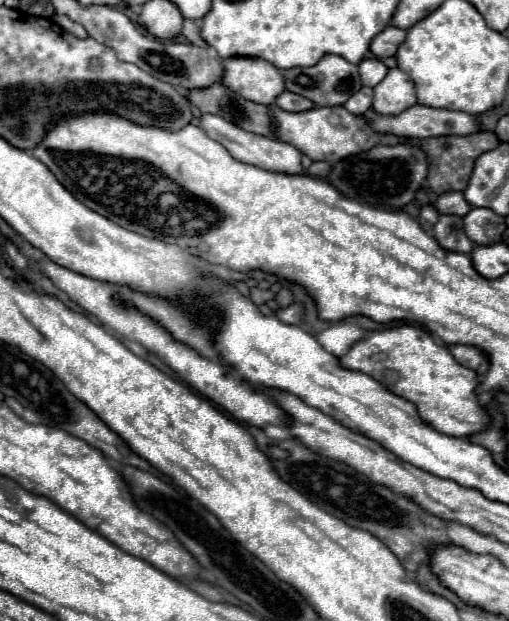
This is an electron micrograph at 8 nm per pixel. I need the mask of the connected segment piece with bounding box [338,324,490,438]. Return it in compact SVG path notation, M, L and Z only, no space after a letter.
M402 324L366 332L366 336L358 340L338 360L342 368L370 374L376 382L382 382L382 386L386 386L392 394L398 394L400 398L412 402L418 408L422 422L434 426L434 430L442 434L466 438L480 432L490 422L486 412L478 406L478 396L474 394L474 388L478 386L478 376L472 370L454 362L448 348L436 344L432 336L420 326Z

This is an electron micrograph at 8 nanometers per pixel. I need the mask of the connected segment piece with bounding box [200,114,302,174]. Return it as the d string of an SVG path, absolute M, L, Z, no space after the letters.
M202 114L200 116L200 128L206 132L208 138L220 142L236 160L246 162L246 164L254 164L260 168L268 168L274 172L286 172L286 174L300 174L300 150L286 144L286 142L274 142L270 138L262 138L258 134L250 134L238 126L234 126L232 122L226 122L222 116L216 114Z

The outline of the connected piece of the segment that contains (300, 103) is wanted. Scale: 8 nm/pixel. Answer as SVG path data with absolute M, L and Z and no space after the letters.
M284 92L276 98L276 106L286 110L286 112L304 112L304 110L310 110L314 108L314 102L310 102L308 98L302 98L300 94L294 94L294 92Z

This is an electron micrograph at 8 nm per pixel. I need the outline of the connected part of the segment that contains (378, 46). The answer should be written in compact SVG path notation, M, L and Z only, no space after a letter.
M386 26L370 44L370 50L374 52L376 58L388 58L394 56L398 46L404 42L406 30L400 30L396 26Z

